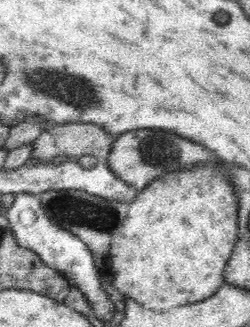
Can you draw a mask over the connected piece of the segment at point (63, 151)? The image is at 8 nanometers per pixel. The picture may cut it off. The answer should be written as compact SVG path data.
M63 123L47 126L47 130L34 139L34 151L28 157L41 161L63 155L67 159L94 156L106 162L115 136L94 123Z

